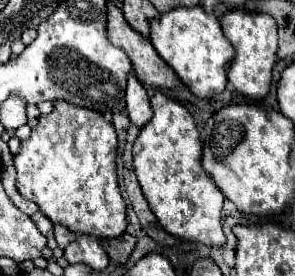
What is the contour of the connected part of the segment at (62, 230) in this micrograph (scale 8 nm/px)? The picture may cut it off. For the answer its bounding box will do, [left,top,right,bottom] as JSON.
[54,225,76,249]

